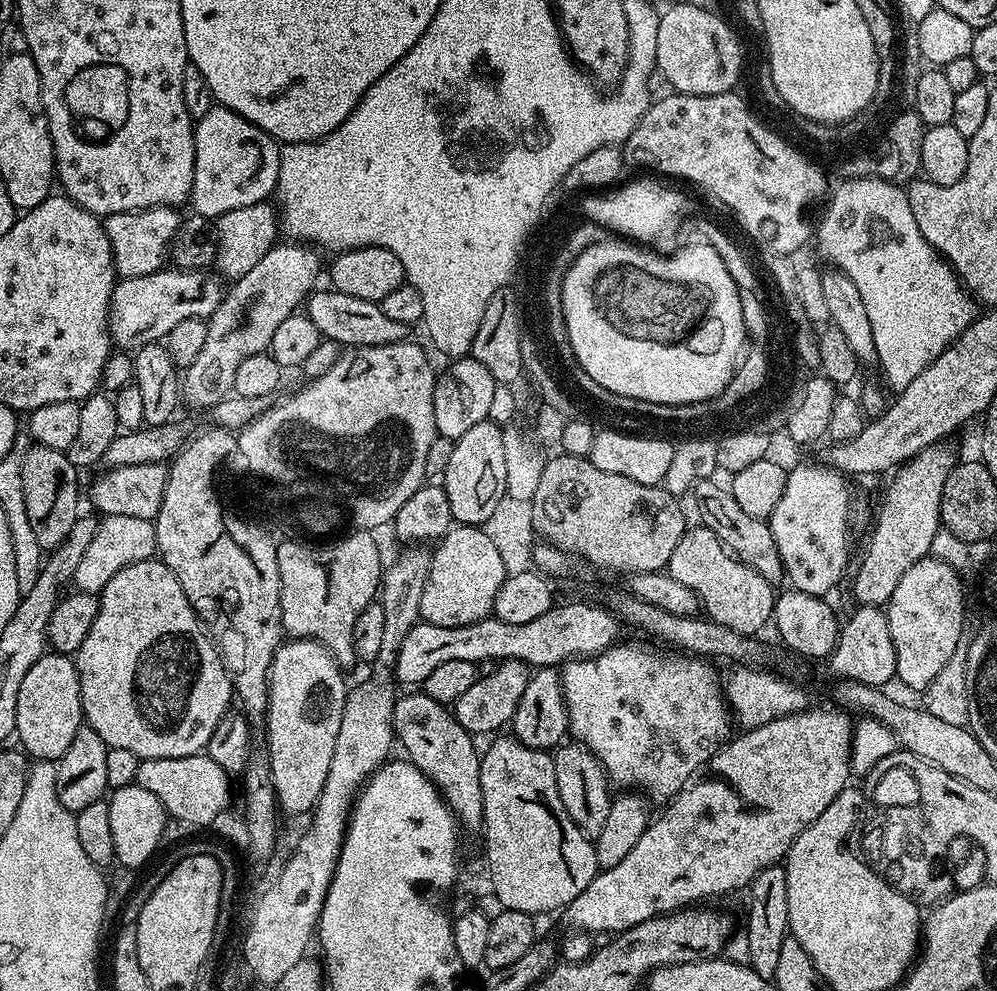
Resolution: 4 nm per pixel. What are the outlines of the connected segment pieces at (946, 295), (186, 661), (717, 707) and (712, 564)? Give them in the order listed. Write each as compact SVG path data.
M874 176L845 181L837 186L820 224L820 248L840 267L839 271L858 286L866 314L870 314L870 330L874 330L878 369L897 394L968 329L974 319L974 300L948 261L922 238L922 230L918 230L918 222L914 222L914 210L910 210L908 192L900 189L903 187L899 183L877 180Z
M159 558L143 560L118 570L118 574L114 574L114 578L106 582L106 586L98 595L100 598L98 618L94 618L94 626L90 626L86 642L82 642L82 646L74 654L82 694L84 724L97 732L98 738L102 738L102 742L106 742L109 748L130 750L130 754L134 754L140 761L150 758L182 758L203 753L210 742L210 734L214 734L218 722L222 722L222 718L233 707L232 678L224 669L224 660L220 657L213 637L206 631L199 615L193 610L192 603L186 598L178 578L174 578L174 574L166 567L163 560Z
M617 642L611 648L606 649L605 652L600 652L597 656L577 658L567 661L563 665L562 671L560 672L560 682L564 686L564 701L568 707L568 727L571 735L579 743L586 745L599 758L600 765L608 773L609 781L617 789L620 787L620 790L639 790L649 801L655 802L655 800L661 800L661 802L667 802L683 790L689 781L697 775L695 772L703 764L705 767L711 761L719 748L724 747L728 743L730 737L733 735L734 717L729 709L727 700L724 698L724 685L722 683L721 673L716 673L708 665L711 663L707 659L693 658L688 654L672 654L676 656L667 656L666 653L655 652L654 649L647 648L644 644L624 643Z
M689 527L678 546L674 546L674 554L670 554L666 569L668 575L682 582L682 586L694 590L707 619L722 626L730 626L730 630L743 636L760 634L764 627L769 627L772 619L777 597L774 585L766 582L766 578L762 578L758 570L737 560L709 528L695 527Z

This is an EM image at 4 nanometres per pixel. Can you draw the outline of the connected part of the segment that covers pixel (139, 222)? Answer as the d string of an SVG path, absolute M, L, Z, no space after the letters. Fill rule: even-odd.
M147 208L141 212L123 212L103 217L104 232L112 243L112 263L121 277L138 278L165 267L172 239L180 228L181 213L174 208Z

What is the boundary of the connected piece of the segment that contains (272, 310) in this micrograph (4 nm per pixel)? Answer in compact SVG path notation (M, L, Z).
M304 242L277 243L275 248L270 249L252 267L250 274L235 281L225 291L224 300L218 306L218 310L214 310L214 314L206 321L208 325L206 343L202 346L201 353L198 354L198 358L194 358L194 362L190 362L188 368L183 369L182 396L187 403L189 400L196 408L211 410L219 400L223 400L232 392L234 378L238 374L242 362L246 362L246 358L254 358L254 354L268 352L271 349L272 339L278 326L285 318L297 315L299 308L296 307L299 304L301 307L317 287L316 279L320 276L320 256L316 252L319 251L315 247Z

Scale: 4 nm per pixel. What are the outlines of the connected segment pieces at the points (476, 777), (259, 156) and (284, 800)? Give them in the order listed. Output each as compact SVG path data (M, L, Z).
M408 690L399 697L392 715L395 739L404 747L403 755L411 760L424 776L435 784L448 803L457 821L465 829L479 829L484 822L482 782L480 781L481 753L476 752L473 733L457 722L451 707L434 702L423 690Z
M213 106L194 124L194 186L190 208L209 222L230 210L263 204L280 181L281 145L234 110Z
M288 638L281 643L280 649L274 654L274 662L270 666L268 675L268 727L266 729L266 747L270 758L272 781L276 791L276 802L281 813L289 812L292 816L311 813L316 807L318 798L322 794L322 786L326 786L326 774L330 774L330 761L334 759L334 742L338 738L338 729L342 727L342 710L346 706L346 698L350 691L349 685L344 685L342 666L332 656L332 651L319 640L305 640L303 638Z

